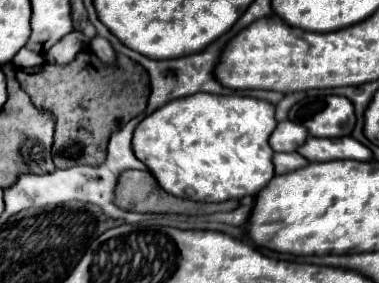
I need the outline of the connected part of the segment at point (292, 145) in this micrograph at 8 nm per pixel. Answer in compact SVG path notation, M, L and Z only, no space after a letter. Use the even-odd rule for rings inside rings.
M282 121L276 125L274 133L270 135L270 145L274 151L296 151L308 139L308 131L300 127L300 123Z

